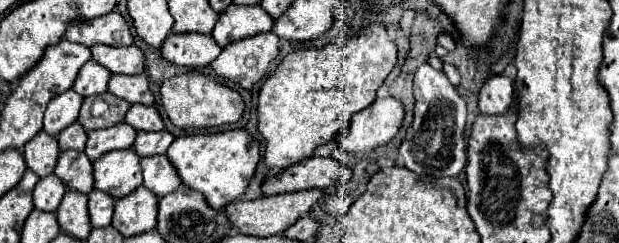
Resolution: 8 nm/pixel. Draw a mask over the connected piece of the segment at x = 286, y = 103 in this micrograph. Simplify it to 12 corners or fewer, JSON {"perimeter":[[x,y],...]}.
{"perimeter":[[384,26],[290,52],[262,82],[280,174],[338,138],[396,66]]}

